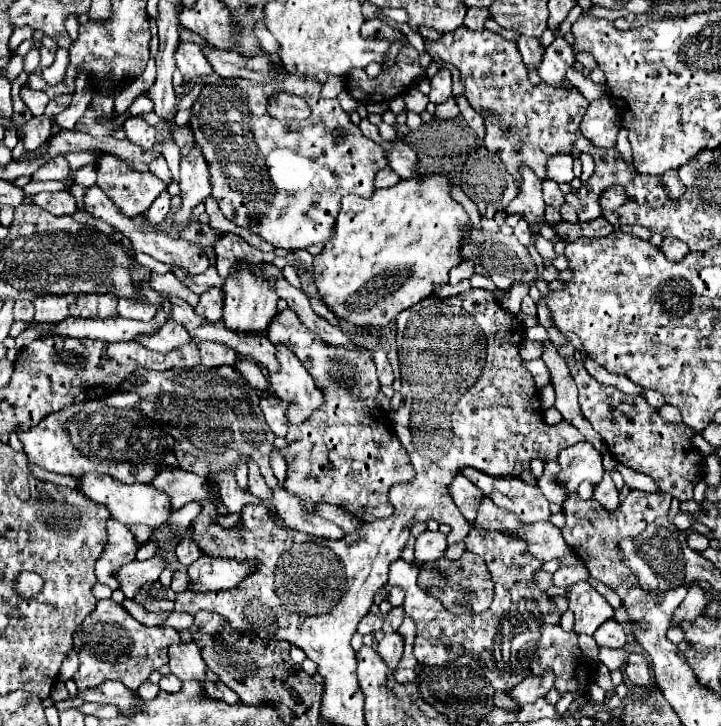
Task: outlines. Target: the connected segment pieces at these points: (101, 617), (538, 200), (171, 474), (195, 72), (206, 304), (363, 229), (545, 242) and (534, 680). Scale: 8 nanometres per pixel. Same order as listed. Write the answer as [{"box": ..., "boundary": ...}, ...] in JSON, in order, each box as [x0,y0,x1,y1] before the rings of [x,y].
[{"box":[73,599,179,691],"boundary":[[[113,599],[97,601],[97,607],[79,631],[75,631],[73,649],[79,653],[79,669],[75,673],[75,681],[79,689],[89,689],[105,679],[121,681],[127,689],[137,691],[143,681],[147,681],[149,673],[167,663],[167,649],[171,643],[179,643],[179,633],[171,627],[145,627],[135,621],[123,605]]]},{"box":[505,167,545,225],"boundary":[[[519,167],[519,175],[521,175],[519,195],[505,207],[505,213],[507,215],[517,213],[523,219],[527,219],[529,225],[533,225],[537,219],[539,223],[543,223],[543,211],[545,211],[543,189],[541,189],[543,179],[539,179],[529,167]]]},{"box":[149,469,207,511],"boundary":[[[161,469],[149,485],[169,495],[171,509],[175,511],[175,509],[181,509],[189,501],[203,499],[207,493],[205,483],[207,479],[183,469]]]},{"box":[175,43,211,81],"boundary":[[[179,43],[177,51],[175,51],[175,61],[177,61],[177,69],[183,73],[185,81],[211,73],[211,65],[203,57],[201,47],[195,43]]]},{"box":[195,287,223,323],"boundary":[[[211,287],[201,295],[195,307],[195,313],[207,323],[217,323],[221,319],[221,309],[223,309],[223,291],[217,287]]]},{"box":[313,175,469,347],"boundary":[[[425,175],[417,185],[413,179],[403,179],[395,187],[377,189],[369,199],[359,195],[345,195],[341,199],[341,209],[335,219],[335,227],[331,229],[331,237],[315,259],[317,271],[313,279],[319,297],[337,315],[339,323],[359,323],[361,347],[365,347],[365,343],[375,343],[377,333],[387,331],[401,311],[429,297],[437,285],[447,283],[447,271],[461,263],[459,247],[469,239],[469,217],[465,209],[451,199],[449,189],[451,181],[447,175]]]},{"box":[535,237,565,261],"boundary":[[[537,237],[535,239],[535,247],[537,247],[537,251],[539,251],[539,255],[543,257],[543,259],[547,259],[547,261],[555,261],[557,259],[557,251],[555,251],[555,243],[557,241],[561,241],[561,243],[565,243],[565,239],[563,237],[555,237],[555,239],[545,239],[545,237]]]},{"box":[507,673,553,705],"boundary":[[[547,673],[543,679],[541,677],[527,677],[527,679],[523,679],[507,695],[519,705],[527,705],[527,703],[535,703],[541,695],[547,695],[547,691],[551,687],[553,687],[553,675]]]}]

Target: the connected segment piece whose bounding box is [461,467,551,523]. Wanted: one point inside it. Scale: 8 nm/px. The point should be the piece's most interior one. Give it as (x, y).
(527, 502)

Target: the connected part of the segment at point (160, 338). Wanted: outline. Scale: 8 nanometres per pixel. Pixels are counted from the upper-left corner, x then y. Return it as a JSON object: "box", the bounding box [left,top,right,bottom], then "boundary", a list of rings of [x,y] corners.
{"box":[137,319,191,353],"boundary":[[[169,319],[167,323],[163,323],[163,327],[159,327],[159,331],[155,331],[155,335],[147,335],[147,339],[139,339],[137,343],[141,343],[147,349],[153,349],[153,351],[167,353],[189,341],[191,341],[191,337],[187,335],[187,331],[179,323],[173,323]]]}

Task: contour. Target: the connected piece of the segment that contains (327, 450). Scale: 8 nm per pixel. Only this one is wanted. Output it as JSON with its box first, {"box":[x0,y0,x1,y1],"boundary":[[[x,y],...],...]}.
{"box":[267,307,415,523],"boundary":[[[289,307],[273,317],[267,337],[271,343],[287,343],[325,395],[323,407],[309,417],[309,423],[289,427],[285,437],[287,447],[279,449],[289,469],[285,487],[301,497],[307,507],[317,501],[325,501],[343,507],[365,523],[389,517],[393,507],[387,499],[387,491],[395,483],[411,481],[415,471],[407,451],[399,439],[391,435],[387,417],[377,413],[375,395],[381,385],[369,351],[361,349],[355,353],[323,343],[317,335],[303,327],[295,311]]]}

